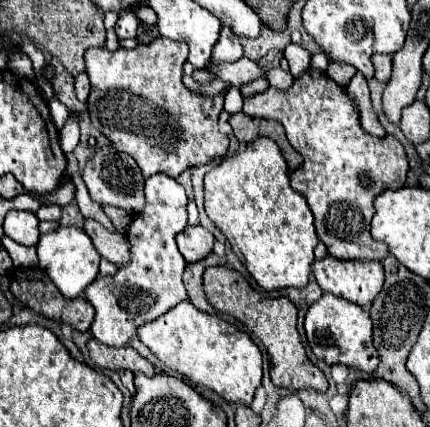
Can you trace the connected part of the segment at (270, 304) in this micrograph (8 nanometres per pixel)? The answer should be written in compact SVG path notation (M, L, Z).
M228 266L206 268L204 292L216 310L226 312L226 314L234 316L236 320L240 320L266 346L270 362L272 362L270 378L276 386L294 388L294 390L310 388L310 390L318 390L318 392L328 390L328 380L324 378L322 370L318 366L314 366L306 356L300 334L296 330L298 308L288 298L284 298L284 296L282 298L262 298L260 292L256 292L240 272L230 270Z

